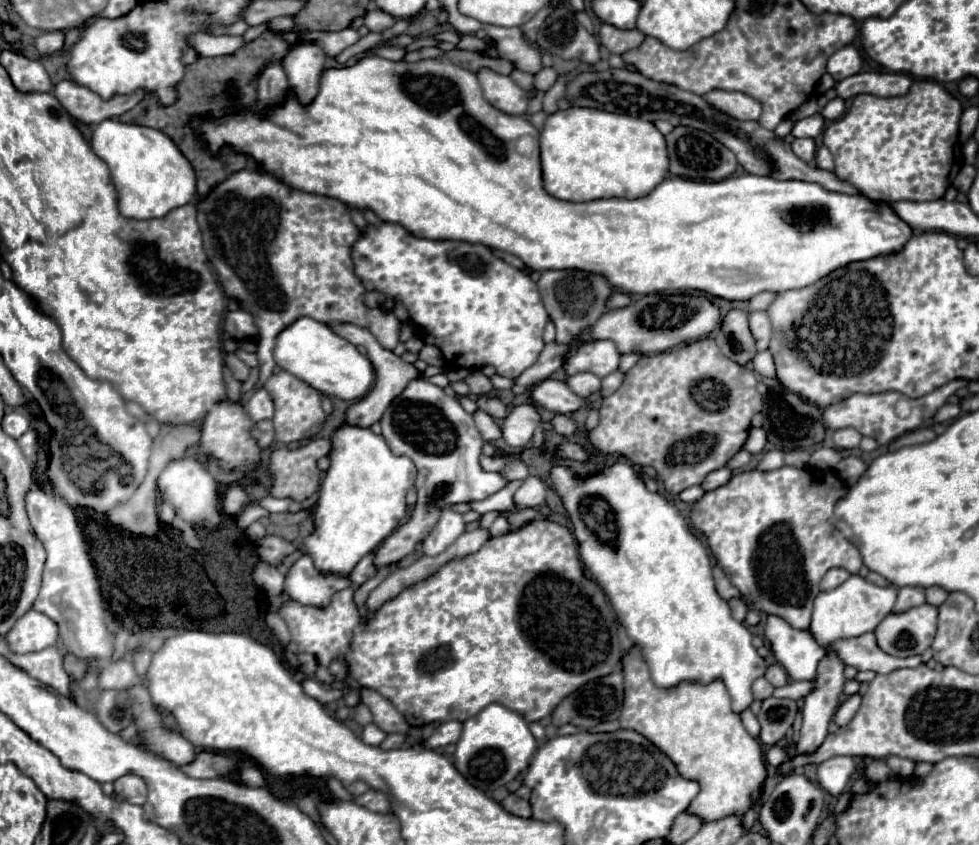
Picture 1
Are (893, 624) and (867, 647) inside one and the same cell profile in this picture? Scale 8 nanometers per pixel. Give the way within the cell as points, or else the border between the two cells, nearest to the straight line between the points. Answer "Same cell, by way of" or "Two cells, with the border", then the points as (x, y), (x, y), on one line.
Two cells, with the border (874, 632), (880, 649), (883, 652), (887, 652), (887, 654), (891, 654), (891, 656), (896, 656), (897, 658), (908, 658), (916, 655), (924, 656)

